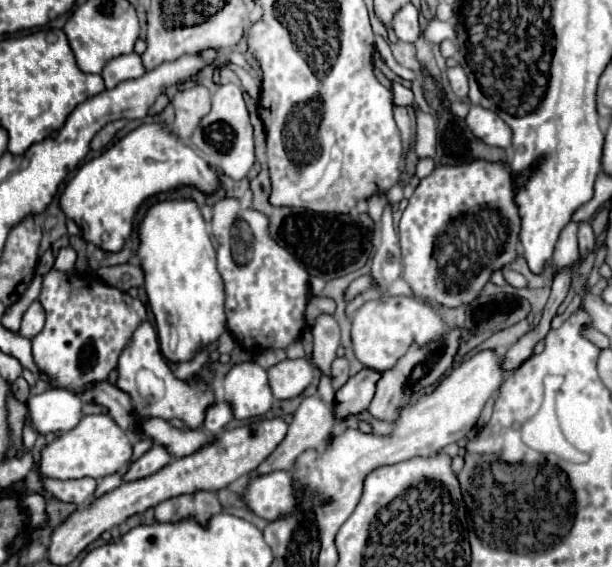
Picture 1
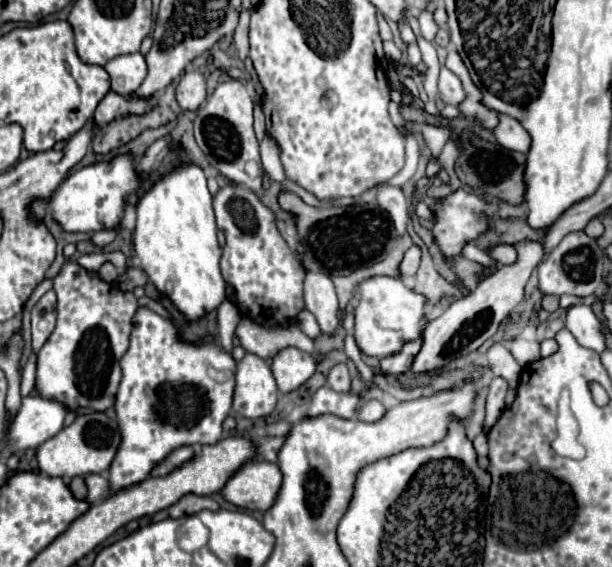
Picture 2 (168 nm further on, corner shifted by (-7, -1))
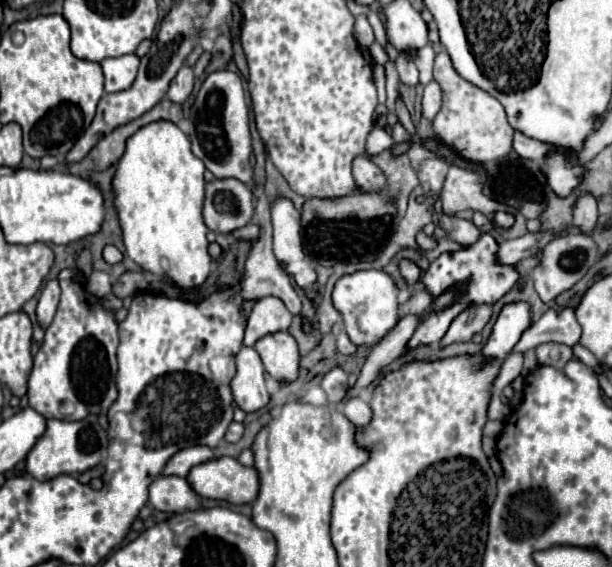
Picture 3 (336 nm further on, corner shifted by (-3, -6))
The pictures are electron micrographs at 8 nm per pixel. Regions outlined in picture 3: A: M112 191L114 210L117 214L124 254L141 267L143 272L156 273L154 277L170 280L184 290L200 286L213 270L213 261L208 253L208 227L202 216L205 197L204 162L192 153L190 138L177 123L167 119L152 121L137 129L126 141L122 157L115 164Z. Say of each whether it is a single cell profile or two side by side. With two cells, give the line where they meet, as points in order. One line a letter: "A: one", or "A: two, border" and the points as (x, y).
A: one

